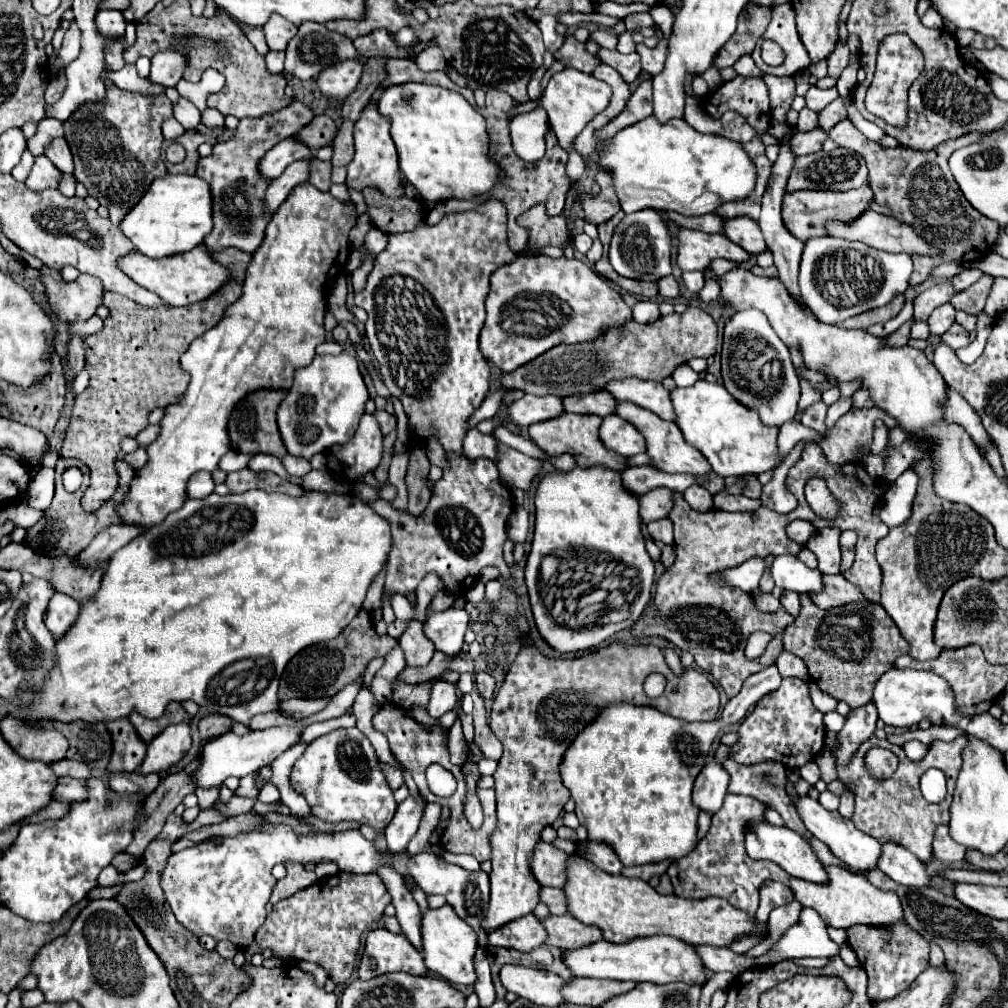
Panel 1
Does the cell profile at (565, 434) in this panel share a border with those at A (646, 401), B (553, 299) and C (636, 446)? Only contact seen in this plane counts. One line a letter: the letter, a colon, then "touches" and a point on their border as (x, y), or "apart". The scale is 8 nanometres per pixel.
A: apart
B: apart
C: touches (605, 445)

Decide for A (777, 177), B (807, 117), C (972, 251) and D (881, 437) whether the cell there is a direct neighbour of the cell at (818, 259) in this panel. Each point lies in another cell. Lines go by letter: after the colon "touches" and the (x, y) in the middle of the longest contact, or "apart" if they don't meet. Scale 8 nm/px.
A: touches (798, 273)
B: apart
C: touches (912, 269)
D: apart

